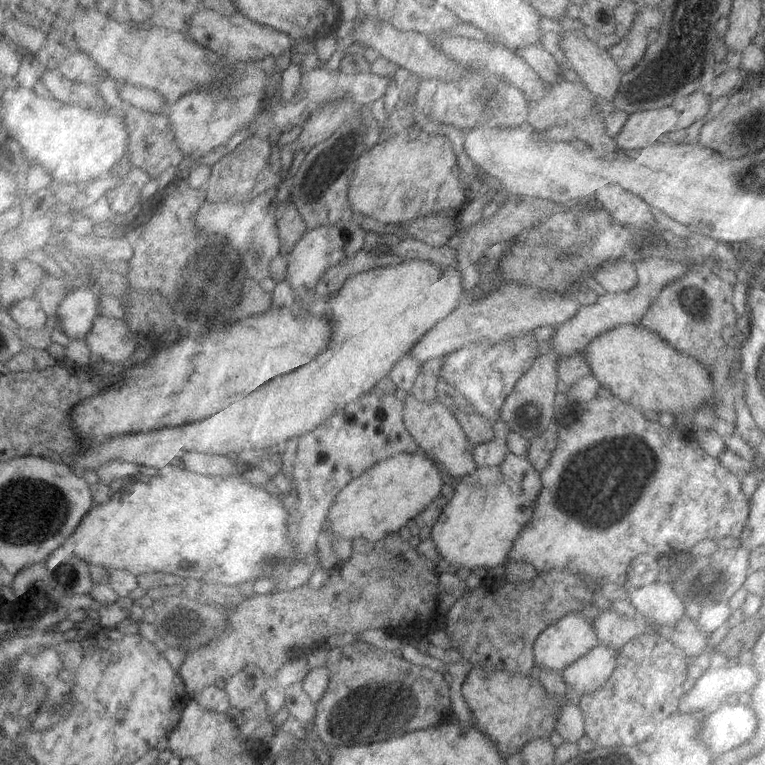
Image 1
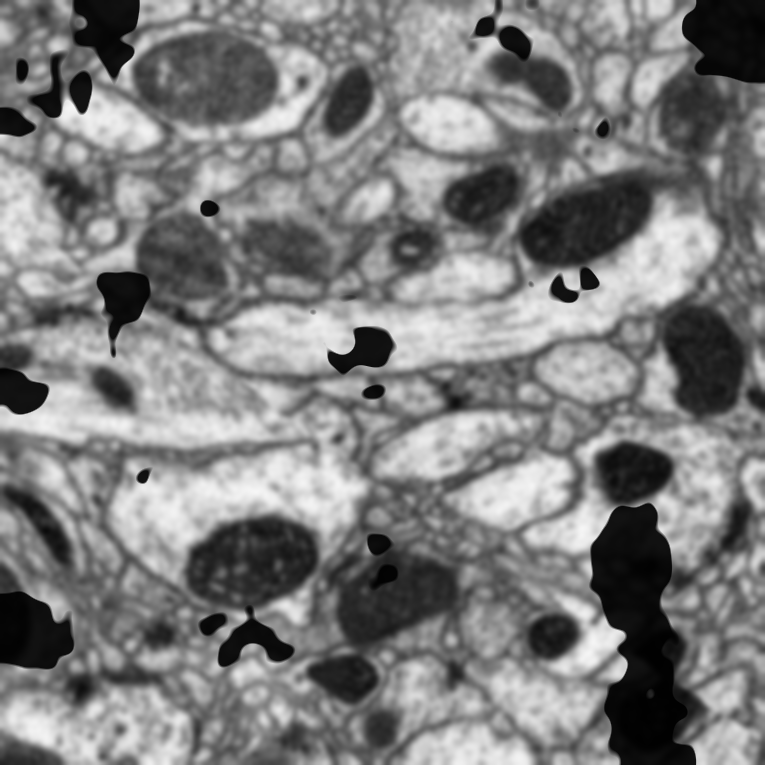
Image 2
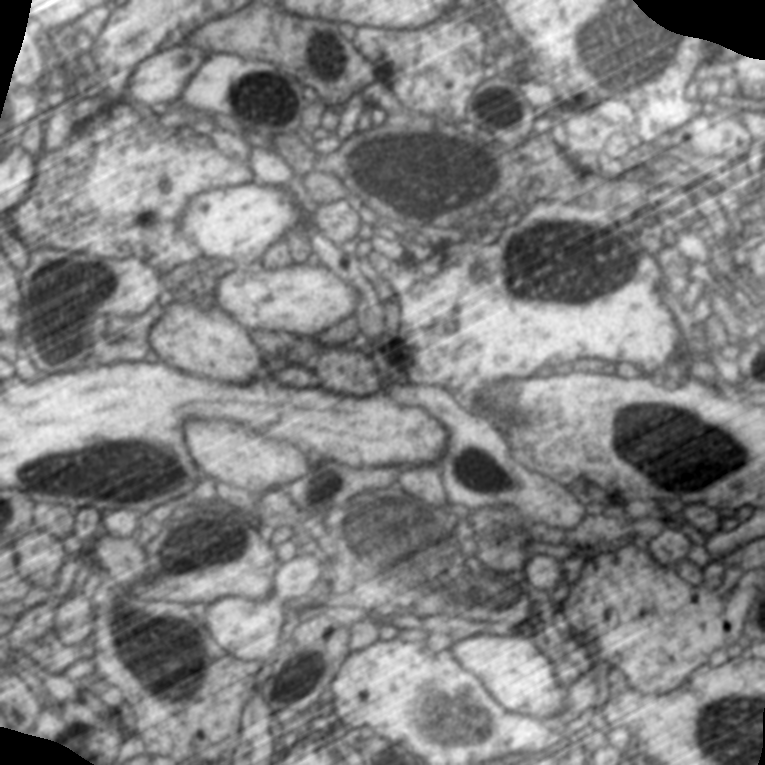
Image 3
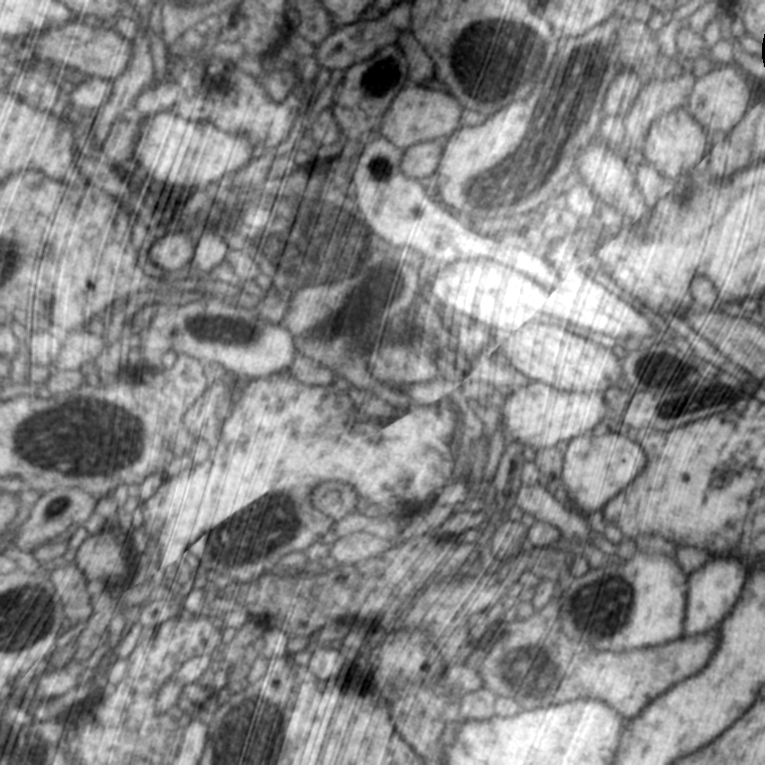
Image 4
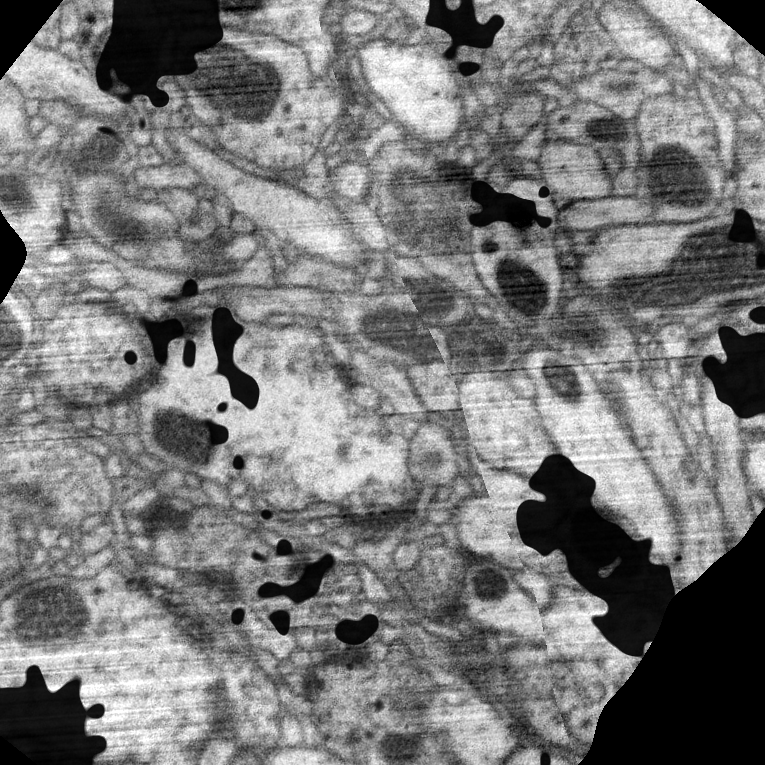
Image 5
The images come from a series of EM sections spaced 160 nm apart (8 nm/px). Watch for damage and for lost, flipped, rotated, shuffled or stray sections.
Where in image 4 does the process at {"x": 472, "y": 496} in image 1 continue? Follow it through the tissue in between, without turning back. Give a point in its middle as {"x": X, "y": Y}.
{"x": 591, "y": 469}

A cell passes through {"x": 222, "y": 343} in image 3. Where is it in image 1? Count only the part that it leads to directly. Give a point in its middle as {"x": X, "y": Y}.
{"x": 630, "y": 362}

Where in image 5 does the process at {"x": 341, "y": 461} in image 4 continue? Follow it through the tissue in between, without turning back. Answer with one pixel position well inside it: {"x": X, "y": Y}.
{"x": 271, "y": 409}

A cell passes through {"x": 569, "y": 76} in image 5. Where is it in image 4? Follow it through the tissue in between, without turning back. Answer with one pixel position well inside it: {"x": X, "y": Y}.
{"x": 315, "y": 25}

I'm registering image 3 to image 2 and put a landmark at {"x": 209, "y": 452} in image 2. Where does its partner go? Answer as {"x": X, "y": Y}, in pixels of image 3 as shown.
{"x": 567, "y": 367}

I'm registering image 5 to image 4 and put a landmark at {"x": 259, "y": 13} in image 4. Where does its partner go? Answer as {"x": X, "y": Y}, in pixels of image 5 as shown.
{"x": 528, "y": 3}

